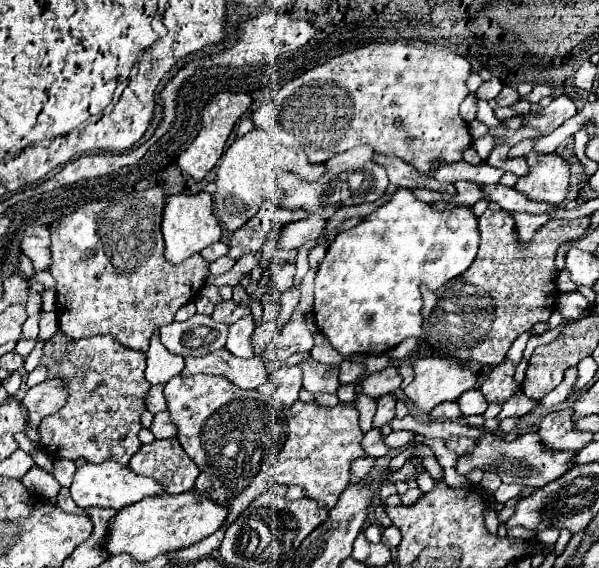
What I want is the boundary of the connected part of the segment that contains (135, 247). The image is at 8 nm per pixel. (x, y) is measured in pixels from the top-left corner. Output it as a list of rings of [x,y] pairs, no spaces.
[[[152,187],[124,199],[86,205],[60,219],[52,231],[54,263],[50,273],[56,279],[56,313],[60,317],[60,329],[64,335],[72,339],[112,335],[124,347],[146,353],[154,331],[172,323],[176,311],[196,297],[208,277],[208,261],[200,255],[194,255],[178,265],[168,263],[164,257],[164,239],[160,227],[154,225],[154,221],[142,221],[142,207],[164,207],[164,203],[166,193],[160,187]]]

